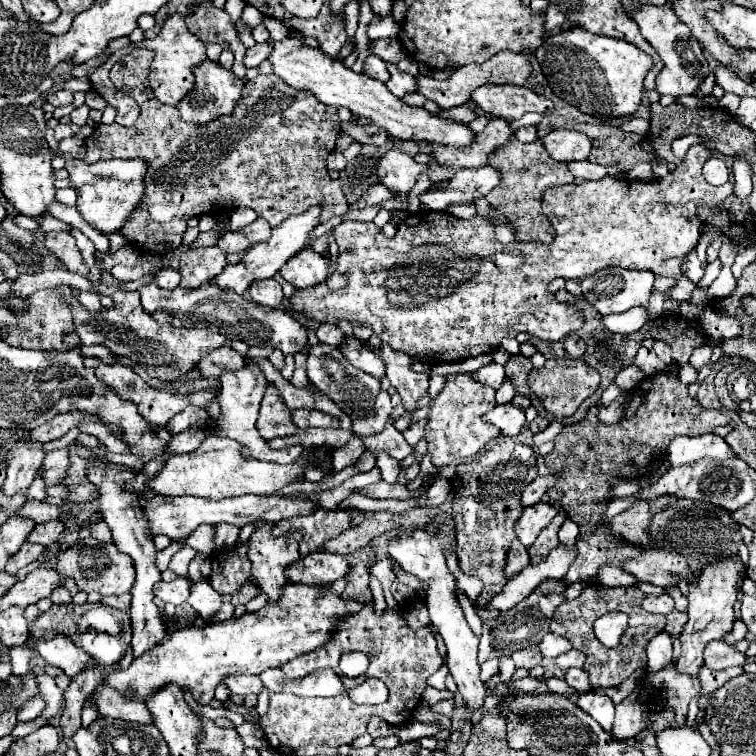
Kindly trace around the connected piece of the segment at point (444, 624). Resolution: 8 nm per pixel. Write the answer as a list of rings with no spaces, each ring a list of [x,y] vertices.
[[[414,530],[414,532],[410,532],[410,536],[396,536],[396,538],[392,538],[390,544],[388,544],[388,552],[402,566],[402,570],[406,570],[406,572],[410,572],[410,574],[414,574],[420,580],[426,580],[430,584],[428,596],[426,596],[426,606],[428,606],[428,612],[430,612],[432,626],[440,632],[440,636],[446,642],[446,648],[448,648],[446,666],[448,666],[448,670],[450,670],[450,674],[452,674],[452,678],[454,678],[454,682],[458,686],[458,692],[464,698],[466,710],[480,712],[484,708],[486,688],[484,688],[484,684],[478,678],[478,674],[480,674],[480,664],[476,660],[478,638],[470,630],[470,626],[466,624],[462,608],[460,608],[460,604],[456,600],[456,594],[454,594],[456,580],[450,574],[450,570],[446,568],[442,546],[426,530]]]

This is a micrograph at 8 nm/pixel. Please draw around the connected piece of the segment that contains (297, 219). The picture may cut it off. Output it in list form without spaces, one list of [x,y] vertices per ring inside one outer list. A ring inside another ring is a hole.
[[[312,206],[308,212],[304,214],[298,214],[298,216],[288,216],[280,226],[276,226],[272,230],[272,238],[262,242],[262,244],[254,244],[252,248],[248,248],[248,252],[244,254],[244,260],[240,264],[228,264],[228,268],[224,268],[224,272],[220,276],[216,276],[216,284],[220,288],[232,288],[236,294],[244,294],[250,284],[254,280],[266,280],[266,278],[272,278],[278,268],[290,258],[294,256],[296,252],[312,246],[312,230],[320,224],[320,212],[322,212],[322,206]]]

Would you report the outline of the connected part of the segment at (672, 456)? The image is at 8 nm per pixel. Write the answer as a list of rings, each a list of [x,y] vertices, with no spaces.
[[[702,434],[702,436],[692,436],[692,438],[676,436],[666,450],[666,458],[670,460],[672,466],[684,466],[700,458],[726,460],[728,456],[734,456],[734,452],[728,448],[726,440],[716,434]]]

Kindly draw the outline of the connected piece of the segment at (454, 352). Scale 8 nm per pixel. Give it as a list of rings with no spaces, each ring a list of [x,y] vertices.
[[[690,146],[690,150],[686,152],[682,164],[670,172],[666,178],[662,180],[652,180],[652,182],[636,182],[636,180],[616,180],[616,178],[600,178],[596,182],[584,182],[582,186],[556,186],[556,188],[548,188],[544,192],[542,199],[542,210],[548,219],[551,219],[552,226],[556,230],[556,238],[554,242],[548,246],[548,244],[538,244],[538,242],[512,242],[512,244],[500,244],[496,238],[494,238],[494,228],[480,216],[472,216],[470,220],[462,220],[462,218],[456,218],[448,212],[434,212],[434,210],[428,210],[428,212],[422,212],[422,214],[414,214],[414,216],[408,216],[406,220],[400,222],[398,226],[398,232],[392,240],[384,238],[382,230],[376,228],[374,222],[342,222],[334,228],[334,238],[340,246],[340,256],[338,256],[338,264],[334,268],[334,272],[328,276],[328,280],[324,284],[318,284],[314,288],[302,288],[296,292],[296,296],[290,298],[292,302],[292,308],[296,310],[302,310],[306,312],[306,318],[308,320],[316,320],[316,322],[330,322],[334,324],[336,320],[348,320],[356,326],[370,326],[380,338],[382,342],[390,344],[394,350],[398,352],[406,352],[410,358],[414,360],[422,360],[422,362],[428,362],[432,358],[438,358],[438,364],[442,362],[458,362],[458,360],[464,360],[468,356],[478,356],[478,354],[484,354],[484,352],[490,352],[492,348],[496,348],[500,344],[502,338],[516,338],[516,334],[520,332],[528,332],[528,334],[534,334],[538,336],[540,340],[550,340],[550,342],[558,342],[562,338],[566,338],[570,332],[576,332],[583,326],[584,318],[582,312],[573,305],[564,305],[556,301],[552,294],[548,292],[548,282],[552,282],[554,278],[558,276],[570,276],[570,278],[582,278],[582,276],[588,276],[588,274],[594,274],[596,270],[602,270],[602,268],[608,268],[608,266],[620,266],[620,268],[628,268],[628,270],[652,270],[654,274],[660,274],[660,276],[672,276],[678,280],[678,284],[668,292],[672,300],[678,300],[678,302],[690,302],[692,298],[692,292],[694,292],[694,282],[690,282],[686,278],[686,274],[682,272],[680,264],[684,260],[684,256],[696,248],[698,244],[698,238],[700,238],[700,228],[702,228],[702,222],[698,220],[694,208],[696,206],[720,206],[732,192],[734,192],[734,184],[732,184],[732,176],[730,180],[724,184],[724,186],[712,186],[704,180],[702,176],[702,166],[708,158],[712,158],[714,154],[710,150],[706,150],[704,146]]]

